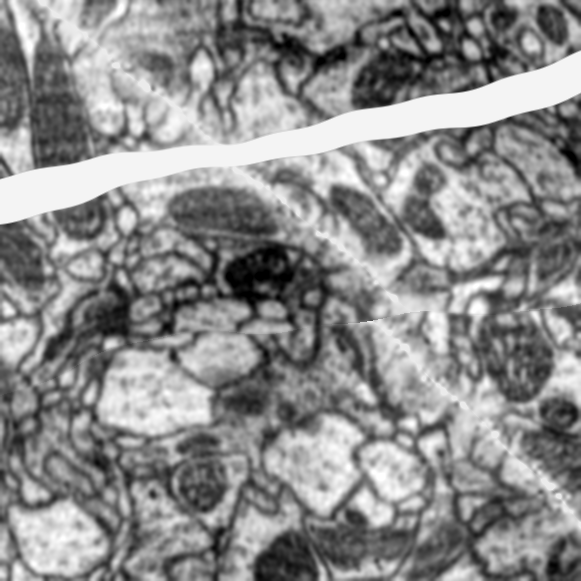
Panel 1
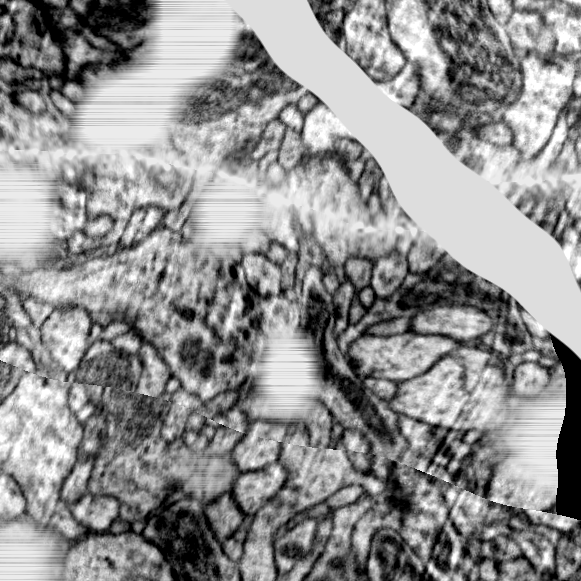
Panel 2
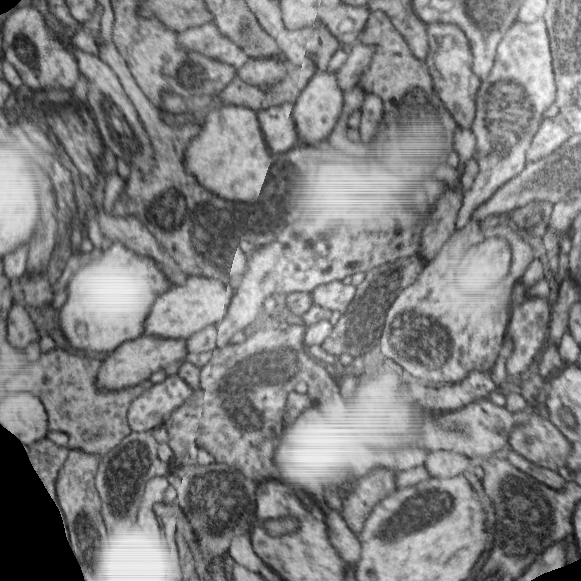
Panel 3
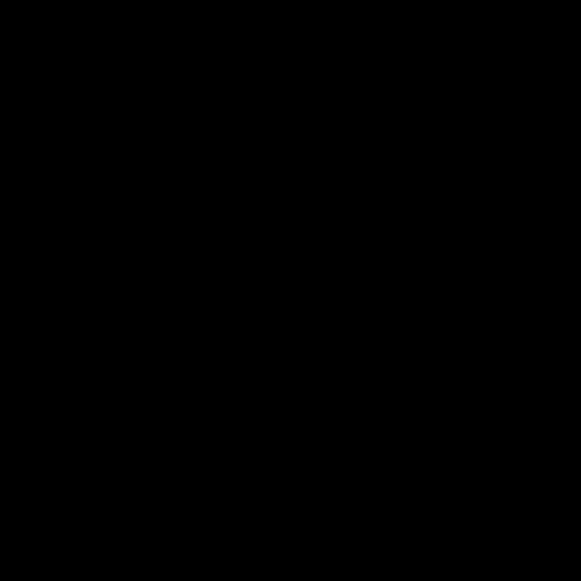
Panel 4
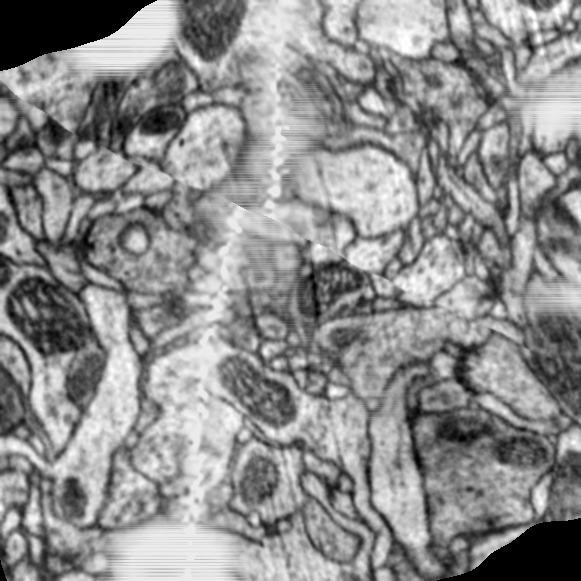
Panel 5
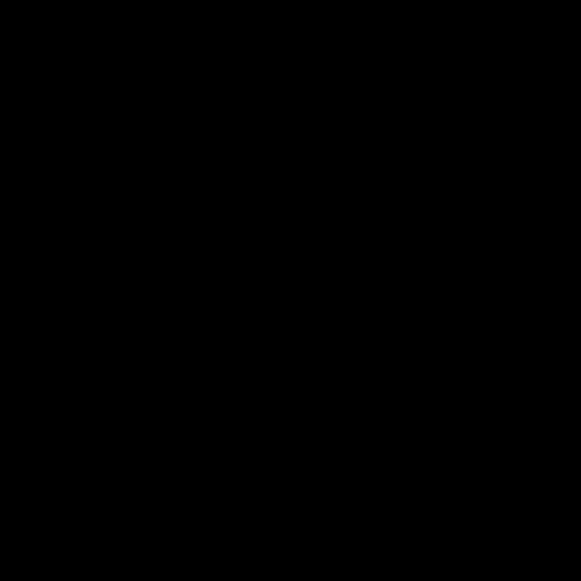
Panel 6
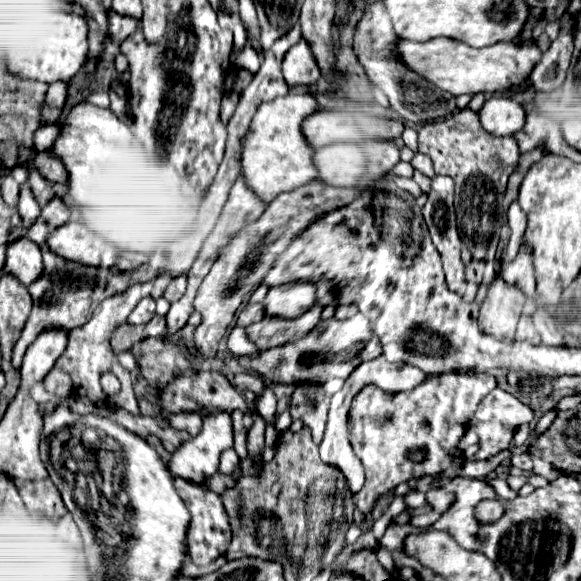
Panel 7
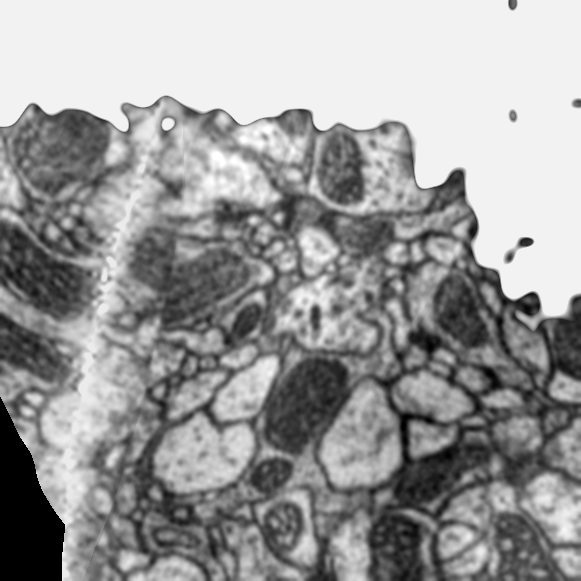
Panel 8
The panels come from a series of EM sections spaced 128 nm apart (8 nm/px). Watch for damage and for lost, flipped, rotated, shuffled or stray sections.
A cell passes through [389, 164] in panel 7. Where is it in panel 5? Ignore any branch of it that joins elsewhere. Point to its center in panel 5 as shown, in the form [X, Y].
[165, 79]

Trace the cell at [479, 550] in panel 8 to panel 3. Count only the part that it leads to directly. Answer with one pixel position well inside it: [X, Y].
[173, 11]

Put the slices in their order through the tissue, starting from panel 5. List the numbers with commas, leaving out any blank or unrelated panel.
5, 1, 8, 3, 2, 7

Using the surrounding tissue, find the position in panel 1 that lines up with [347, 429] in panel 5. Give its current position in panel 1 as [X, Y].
[255, 120]

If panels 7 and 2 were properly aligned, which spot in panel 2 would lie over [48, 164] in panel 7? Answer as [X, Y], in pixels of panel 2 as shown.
[538, 374]

